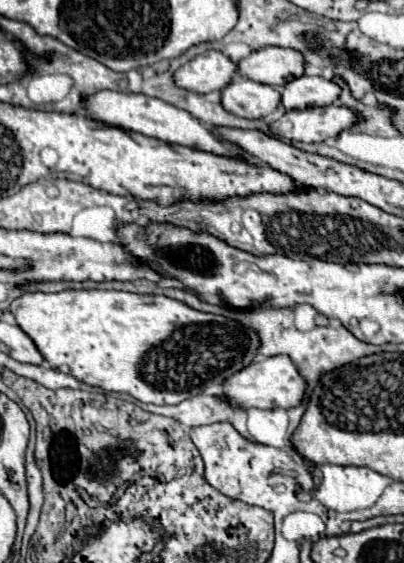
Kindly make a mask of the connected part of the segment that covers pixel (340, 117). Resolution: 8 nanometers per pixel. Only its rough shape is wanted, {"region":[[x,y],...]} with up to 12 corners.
{"region":[[338,101],[292,109],[270,123],[270,135],[320,143],[356,123]]}

